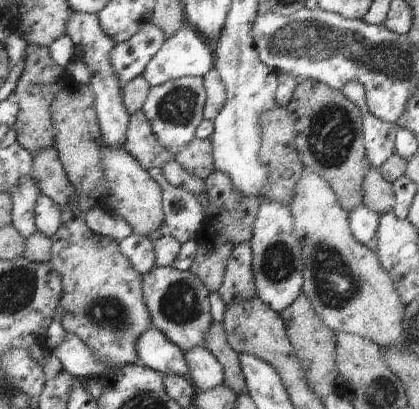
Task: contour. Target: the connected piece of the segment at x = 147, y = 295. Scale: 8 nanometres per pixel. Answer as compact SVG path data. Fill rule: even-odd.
M152 267L142 275L142 290L145 305L151 314L151 324L167 336L177 347L189 351L194 347L204 347L205 334L213 323L208 300L209 290L204 283L188 271L170 267Z

